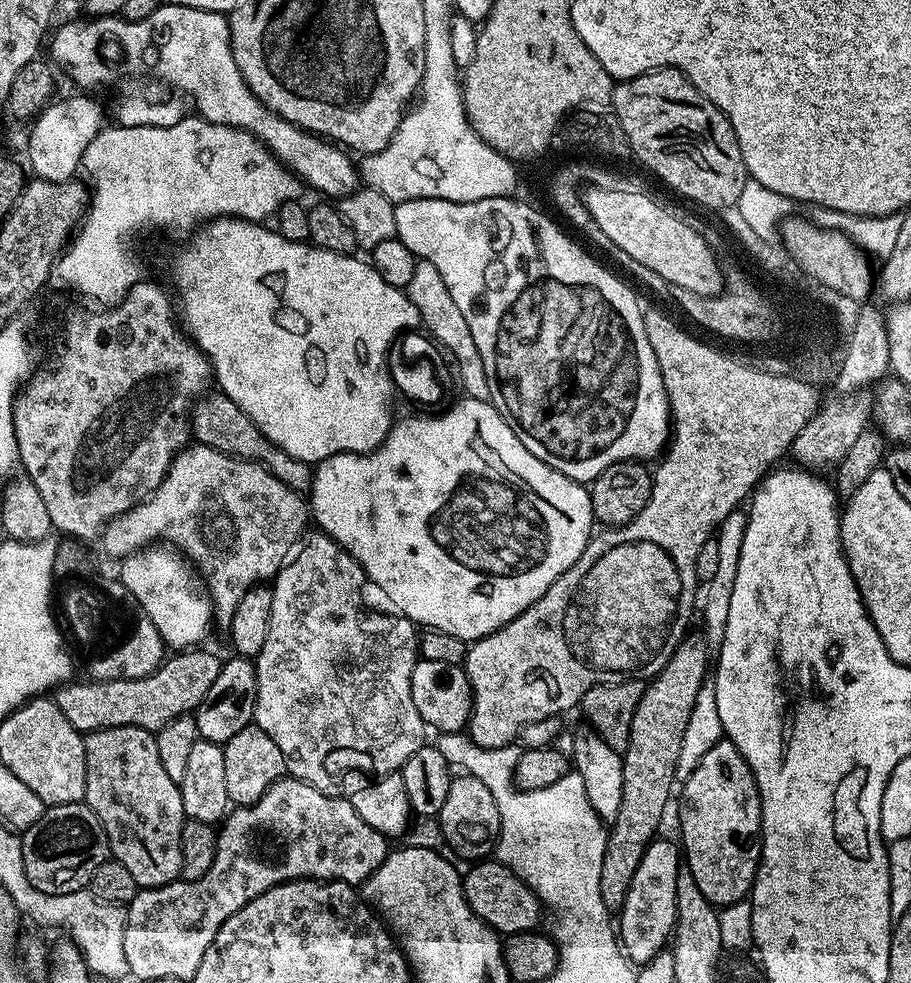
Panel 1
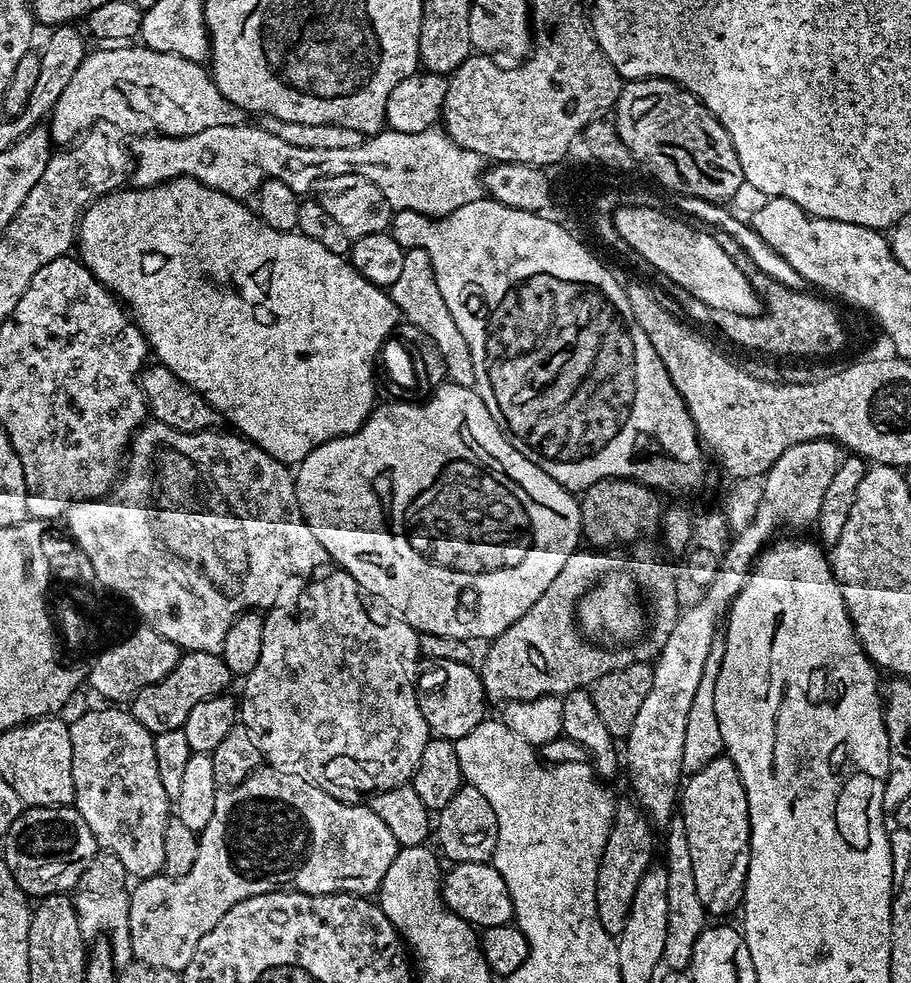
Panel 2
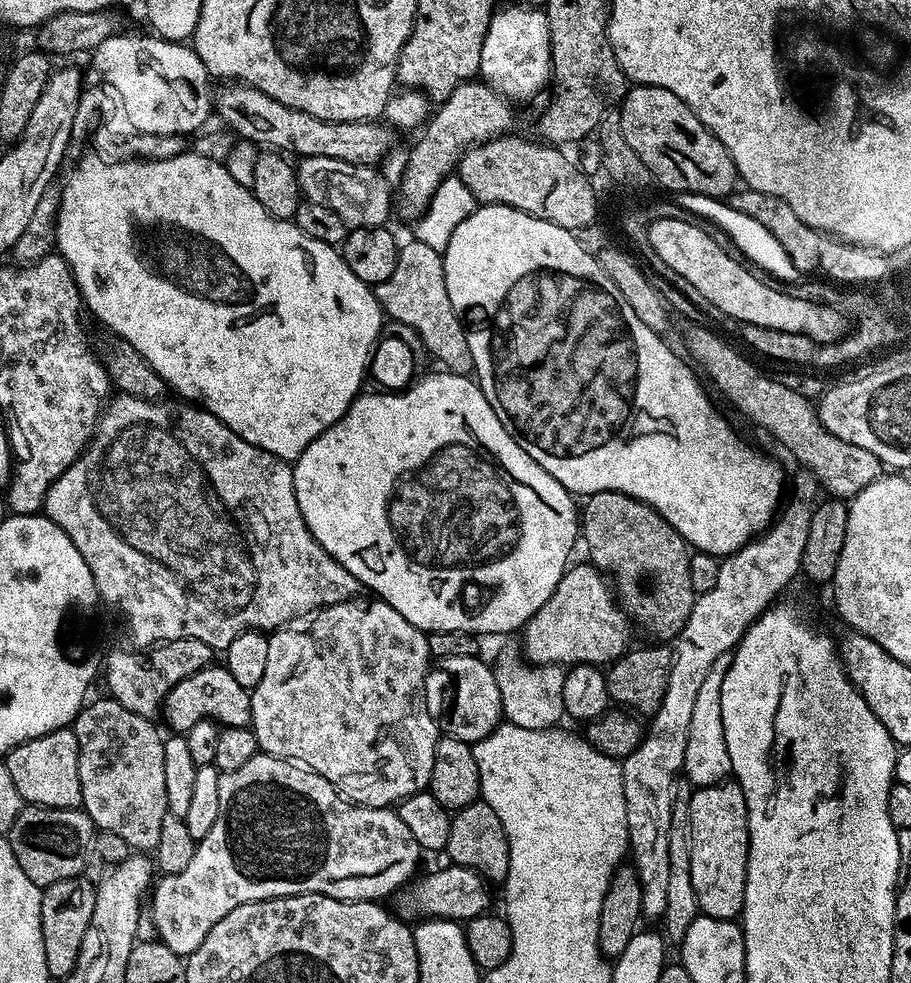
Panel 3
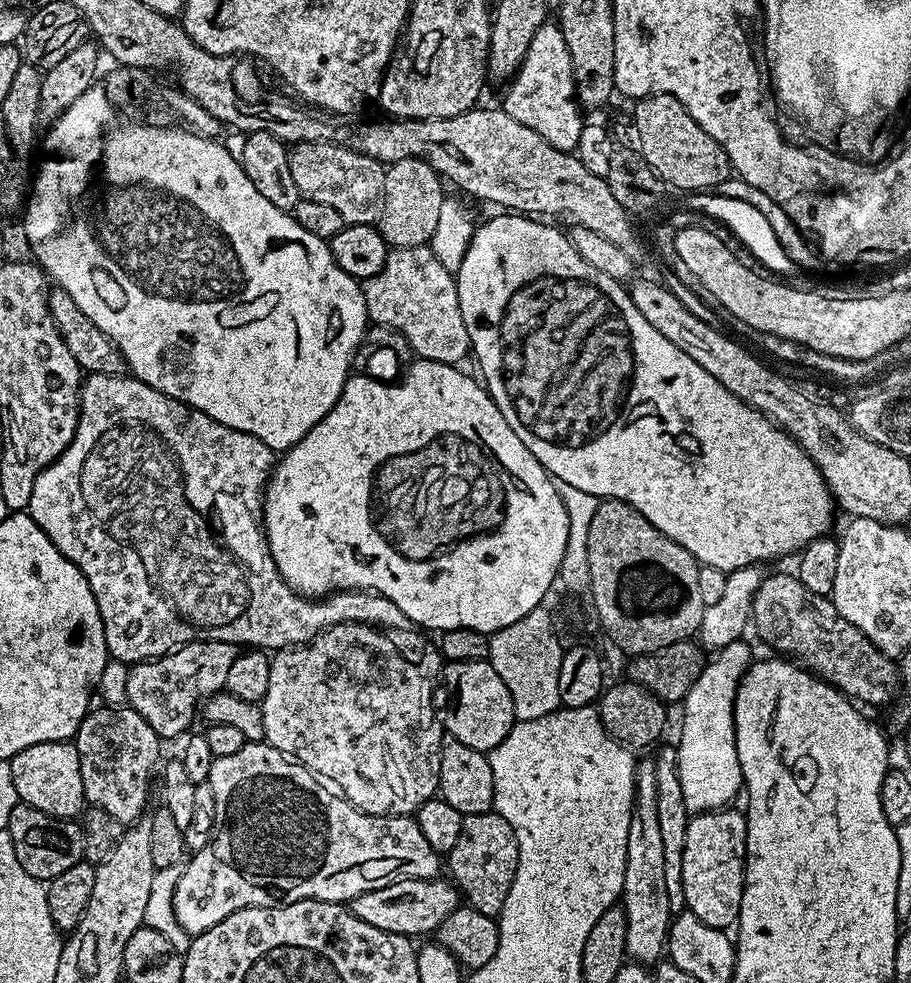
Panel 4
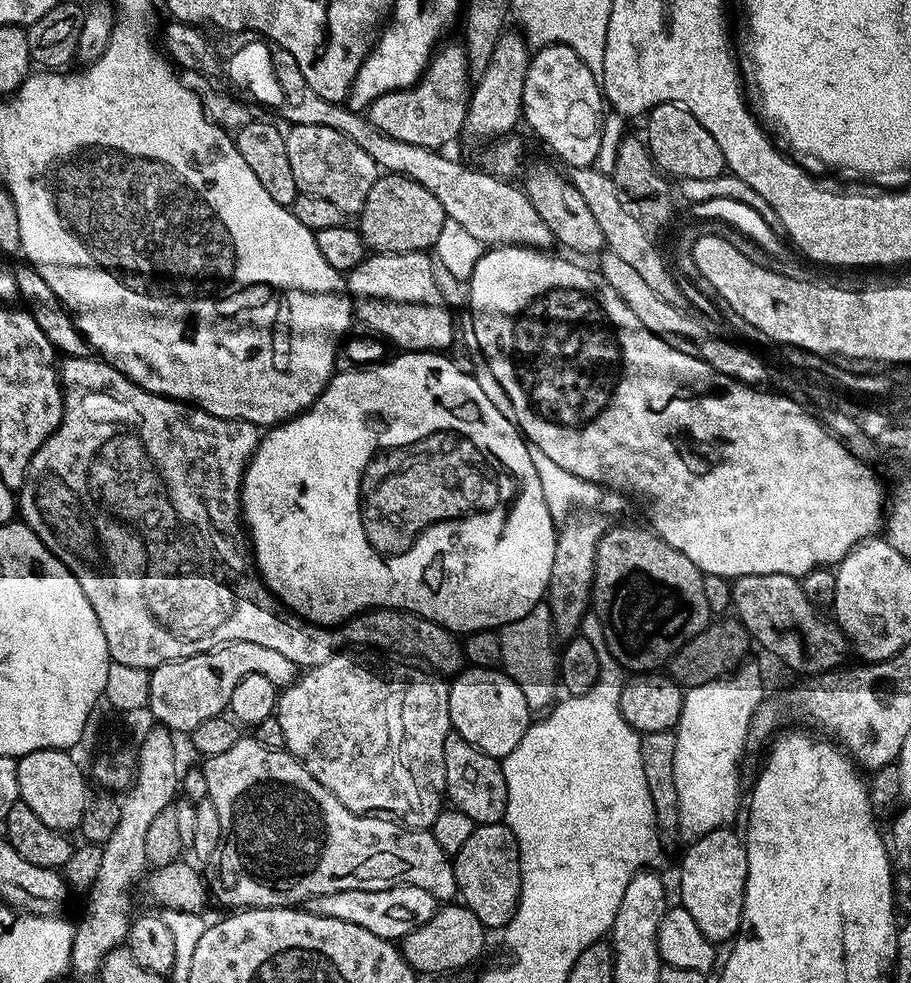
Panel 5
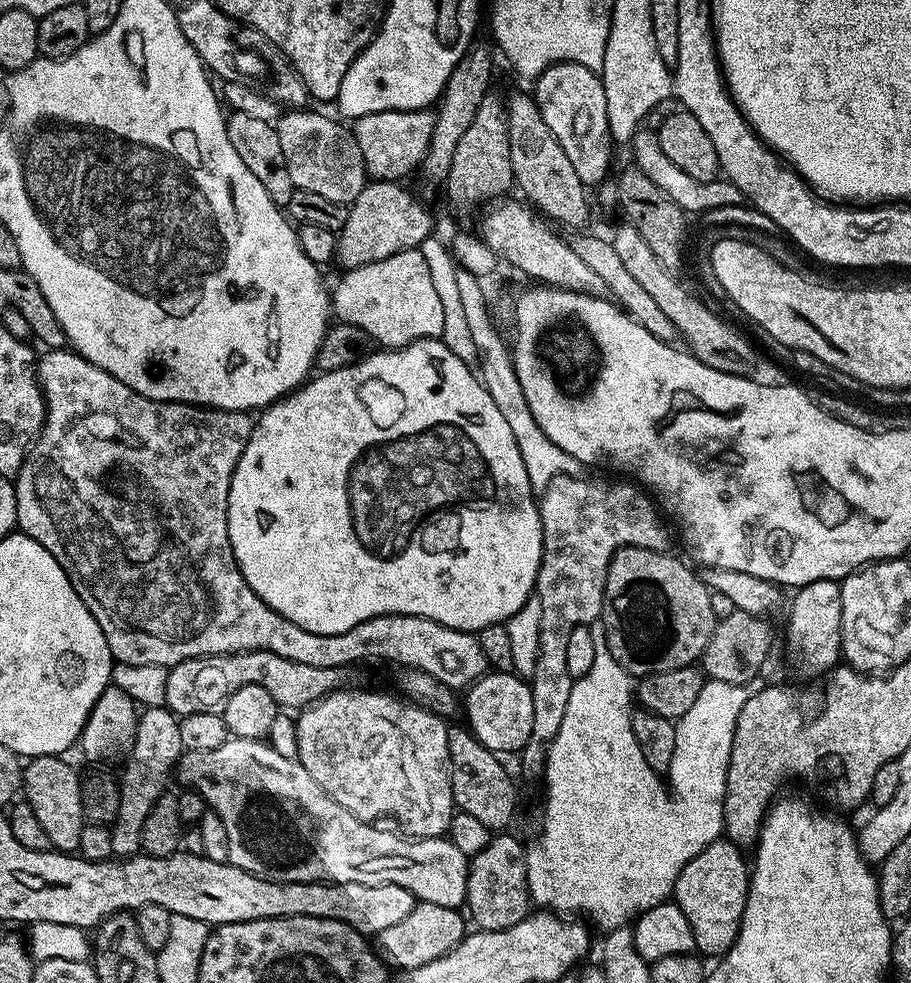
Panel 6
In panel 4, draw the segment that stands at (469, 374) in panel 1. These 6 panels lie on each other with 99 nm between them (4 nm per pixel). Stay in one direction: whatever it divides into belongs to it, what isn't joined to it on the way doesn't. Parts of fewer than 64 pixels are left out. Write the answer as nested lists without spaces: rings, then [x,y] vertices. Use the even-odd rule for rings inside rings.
[[[431,247],[391,249],[382,270],[363,281],[362,287],[369,321],[405,336],[419,359],[456,366],[464,355],[469,355],[466,322],[462,322],[462,310],[458,306],[456,277],[438,262]]]

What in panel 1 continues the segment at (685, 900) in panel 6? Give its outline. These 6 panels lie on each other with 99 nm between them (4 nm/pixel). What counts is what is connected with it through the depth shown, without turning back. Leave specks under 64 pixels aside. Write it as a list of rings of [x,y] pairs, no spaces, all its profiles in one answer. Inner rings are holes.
[[[722,738],[710,746],[710,750],[706,750],[702,762],[698,762],[693,772],[687,773],[686,779],[688,781],[684,784],[684,793],[680,796],[680,838],[678,837],[686,866],[694,882],[698,882],[698,890],[706,894],[711,904],[725,906],[743,901],[752,891],[756,869],[760,866],[762,810],[760,791],[752,768],[746,758],[742,758],[738,746],[734,746],[731,740]]]

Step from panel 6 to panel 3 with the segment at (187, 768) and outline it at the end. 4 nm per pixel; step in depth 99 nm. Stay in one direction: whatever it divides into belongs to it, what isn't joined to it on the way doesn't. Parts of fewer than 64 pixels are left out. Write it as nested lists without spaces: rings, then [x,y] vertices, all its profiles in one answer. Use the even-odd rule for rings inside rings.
[[[257,751],[250,762],[238,766],[238,770],[221,775],[218,782],[218,818],[210,834],[197,843],[190,866],[177,876],[161,875],[155,881],[150,892],[155,935],[161,944],[174,950],[174,954],[186,958],[202,946],[202,938],[206,938],[206,934],[210,934],[210,930],[214,930],[214,926],[222,922],[230,910],[252,900],[321,892],[339,900],[380,902],[385,899],[383,896],[391,897],[417,875],[416,863],[420,856],[422,850],[418,842],[414,842],[414,834],[410,834],[406,822],[402,822],[399,811],[391,807],[357,806],[344,799],[335,786],[317,772],[291,760],[283,760],[280,756]]]

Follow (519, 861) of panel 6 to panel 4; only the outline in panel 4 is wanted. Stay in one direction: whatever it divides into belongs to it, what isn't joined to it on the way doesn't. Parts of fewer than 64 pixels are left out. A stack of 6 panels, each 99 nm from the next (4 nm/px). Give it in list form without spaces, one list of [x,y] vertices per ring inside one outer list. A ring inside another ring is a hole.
[[[495,810],[465,816],[458,843],[446,854],[446,868],[452,871],[451,879],[474,910],[493,918],[499,917],[518,870],[518,842],[510,822]]]

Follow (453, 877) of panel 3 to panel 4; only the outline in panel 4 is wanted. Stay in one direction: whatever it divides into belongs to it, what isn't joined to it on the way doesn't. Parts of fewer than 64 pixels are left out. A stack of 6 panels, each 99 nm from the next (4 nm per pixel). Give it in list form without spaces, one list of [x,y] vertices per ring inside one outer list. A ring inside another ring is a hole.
[[[396,880],[390,886],[382,886],[382,890],[374,890],[354,898],[350,907],[355,916],[362,918],[362,922],[370,922],[370,926],[378,926],[378,930],[402,934],[409,938],[417,938],[416,936],[423,932],[435,933],[440,924],[450,918],[453,910],[462,904],[460,889],[455,883],[445,880]]]

